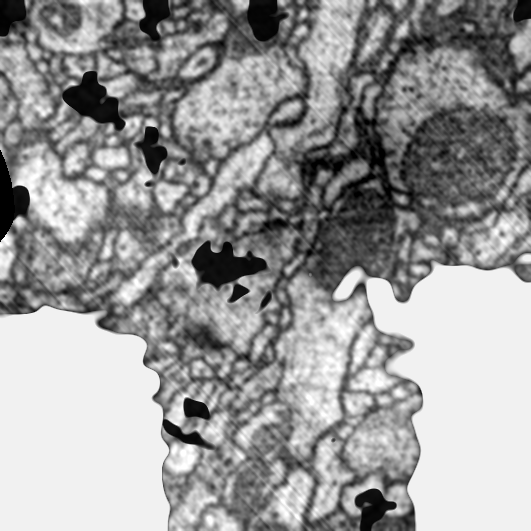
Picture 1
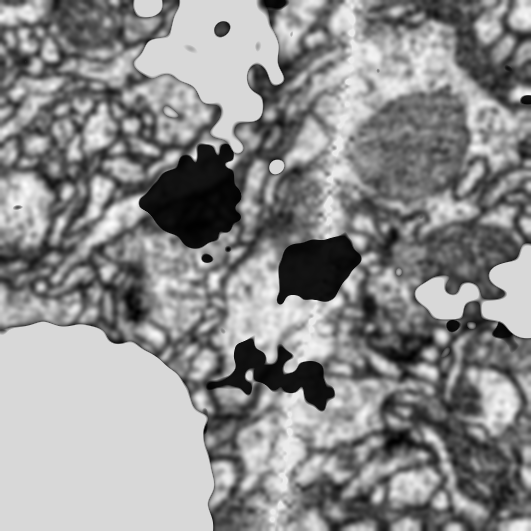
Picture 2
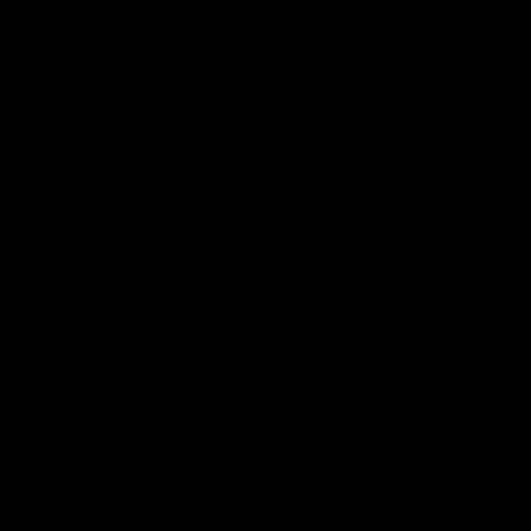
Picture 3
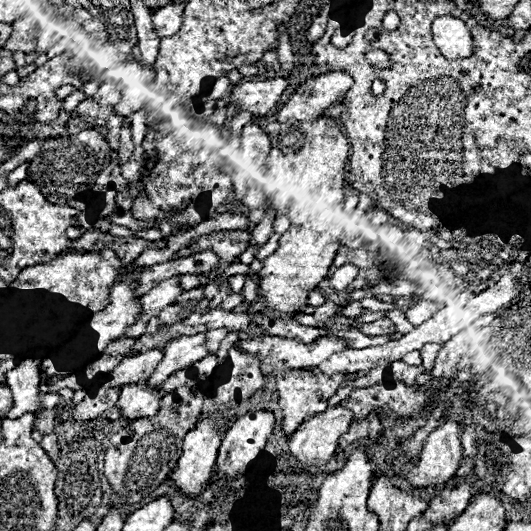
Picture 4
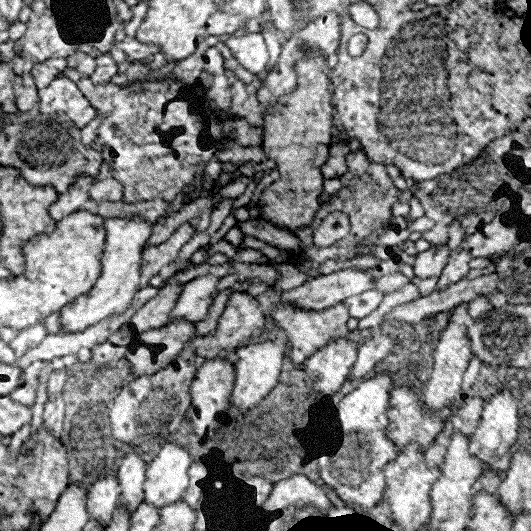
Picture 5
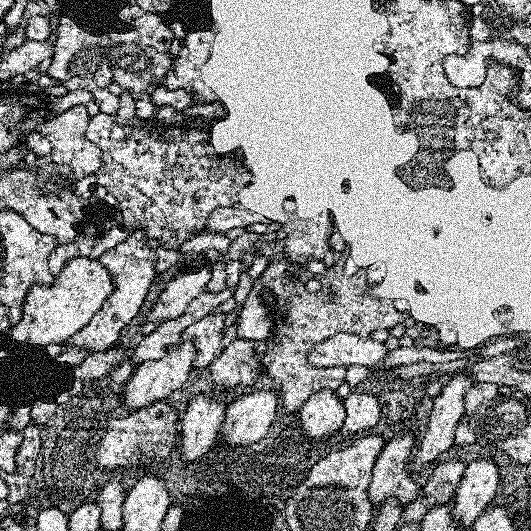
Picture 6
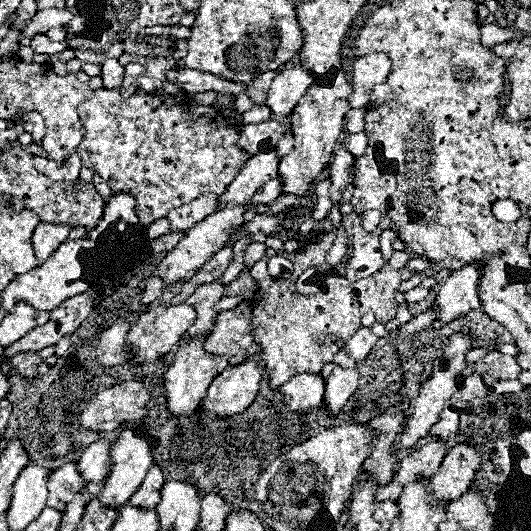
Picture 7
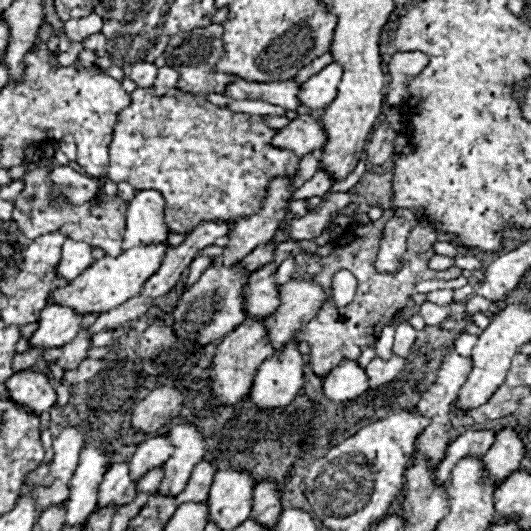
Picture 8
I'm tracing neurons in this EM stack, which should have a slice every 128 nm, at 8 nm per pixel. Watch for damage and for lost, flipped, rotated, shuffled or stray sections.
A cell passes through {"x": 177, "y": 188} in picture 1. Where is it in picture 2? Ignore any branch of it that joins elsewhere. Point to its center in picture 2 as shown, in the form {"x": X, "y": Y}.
{"x": 101, "y": 187}

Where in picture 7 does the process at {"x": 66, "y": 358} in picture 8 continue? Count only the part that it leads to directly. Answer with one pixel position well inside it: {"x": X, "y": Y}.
{"x": 26, "y": 365}

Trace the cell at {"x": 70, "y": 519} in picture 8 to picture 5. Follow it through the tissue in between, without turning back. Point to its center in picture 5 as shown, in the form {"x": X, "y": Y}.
{"x": 72, "y": 515}

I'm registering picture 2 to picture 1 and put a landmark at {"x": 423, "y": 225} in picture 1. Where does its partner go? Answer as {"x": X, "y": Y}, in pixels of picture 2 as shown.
{"x": 359, "y": 212}

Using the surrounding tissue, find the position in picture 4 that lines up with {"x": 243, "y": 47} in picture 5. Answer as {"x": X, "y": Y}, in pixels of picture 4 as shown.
{"x": 262, "y": 81}

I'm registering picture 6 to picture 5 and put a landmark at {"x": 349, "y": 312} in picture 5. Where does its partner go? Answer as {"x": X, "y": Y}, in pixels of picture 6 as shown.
{"x": 335, "y": 385}

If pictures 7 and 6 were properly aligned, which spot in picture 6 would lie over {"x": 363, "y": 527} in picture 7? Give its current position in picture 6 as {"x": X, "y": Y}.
{"x": 398, "y": 529}

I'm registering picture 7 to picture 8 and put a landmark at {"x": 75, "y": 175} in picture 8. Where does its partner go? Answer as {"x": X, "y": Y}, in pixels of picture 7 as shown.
{"x": 46, "y": 162}

